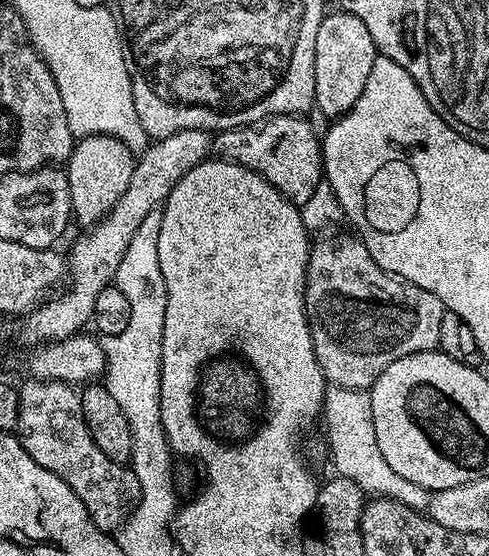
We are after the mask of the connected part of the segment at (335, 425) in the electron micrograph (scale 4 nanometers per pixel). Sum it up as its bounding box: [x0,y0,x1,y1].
[321,384,431,510]

